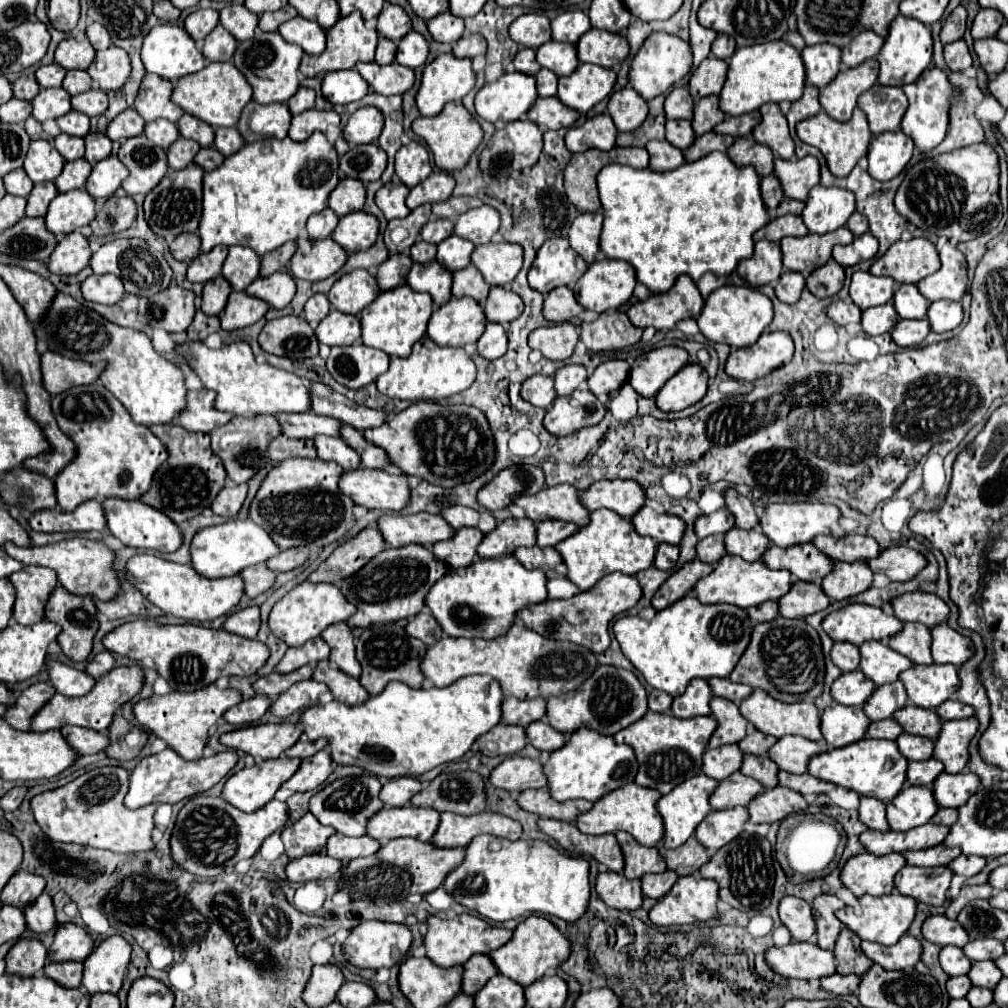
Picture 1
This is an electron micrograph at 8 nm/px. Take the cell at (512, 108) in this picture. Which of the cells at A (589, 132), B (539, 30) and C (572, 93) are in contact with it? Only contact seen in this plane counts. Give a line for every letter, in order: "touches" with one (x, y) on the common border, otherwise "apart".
A: apart
B: apart
C: apart

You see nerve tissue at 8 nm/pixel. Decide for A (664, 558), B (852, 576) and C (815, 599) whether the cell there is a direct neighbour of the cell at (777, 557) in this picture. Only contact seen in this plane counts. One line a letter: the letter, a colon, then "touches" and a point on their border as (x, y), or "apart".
A: apart
B: touches (829, 574)
C: touches (807, 581)

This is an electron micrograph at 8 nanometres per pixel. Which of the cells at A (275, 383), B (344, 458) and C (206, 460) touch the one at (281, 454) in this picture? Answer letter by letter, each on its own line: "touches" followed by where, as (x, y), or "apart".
A: apart
B: touches (316, 448)
C: apart

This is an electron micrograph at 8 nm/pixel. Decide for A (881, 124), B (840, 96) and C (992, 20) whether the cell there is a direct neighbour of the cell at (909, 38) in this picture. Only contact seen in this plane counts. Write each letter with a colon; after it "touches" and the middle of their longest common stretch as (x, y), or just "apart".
A: touches (889, 85)
B: touches (878, 69)
C: apart

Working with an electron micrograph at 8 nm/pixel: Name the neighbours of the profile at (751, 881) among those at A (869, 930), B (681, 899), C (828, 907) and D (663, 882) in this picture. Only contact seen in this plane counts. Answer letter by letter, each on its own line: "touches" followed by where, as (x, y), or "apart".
A: apart
B: touches (712, 880)
C: apart
D: apart

